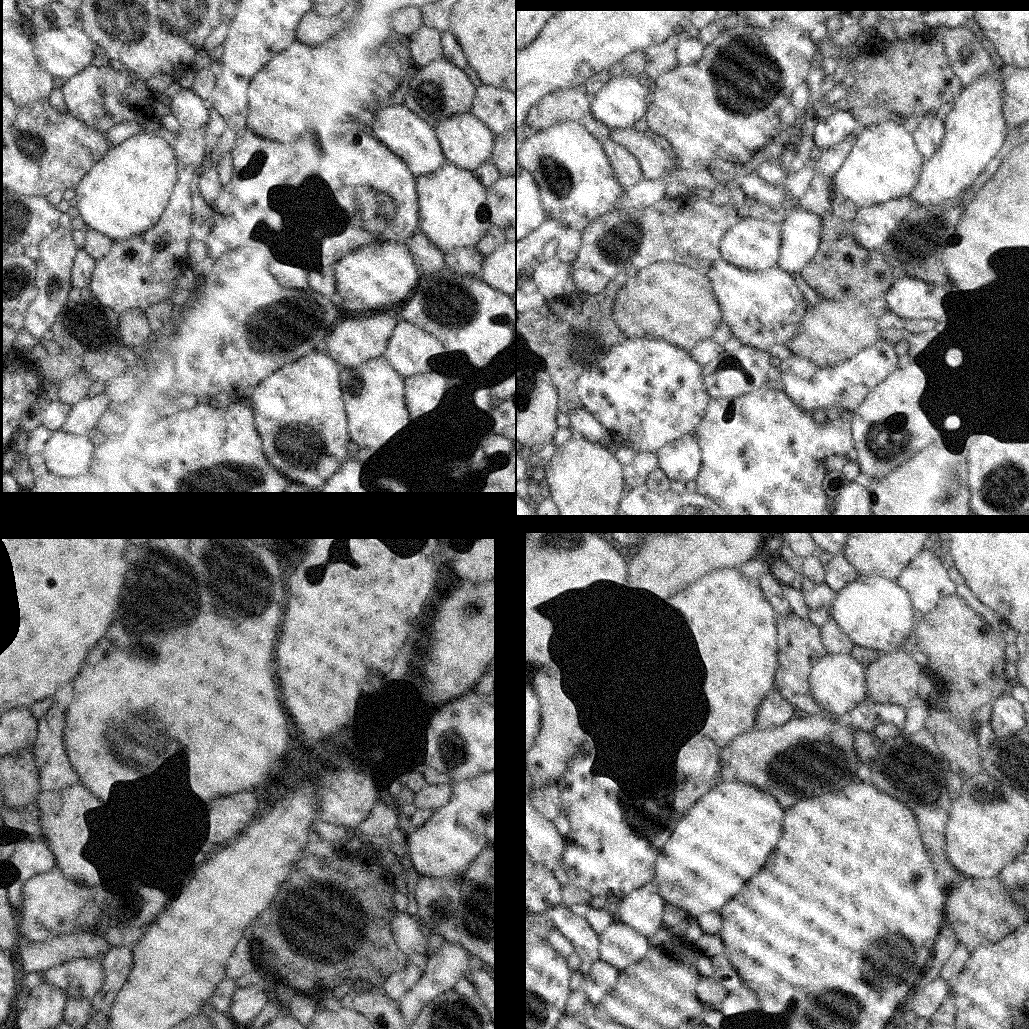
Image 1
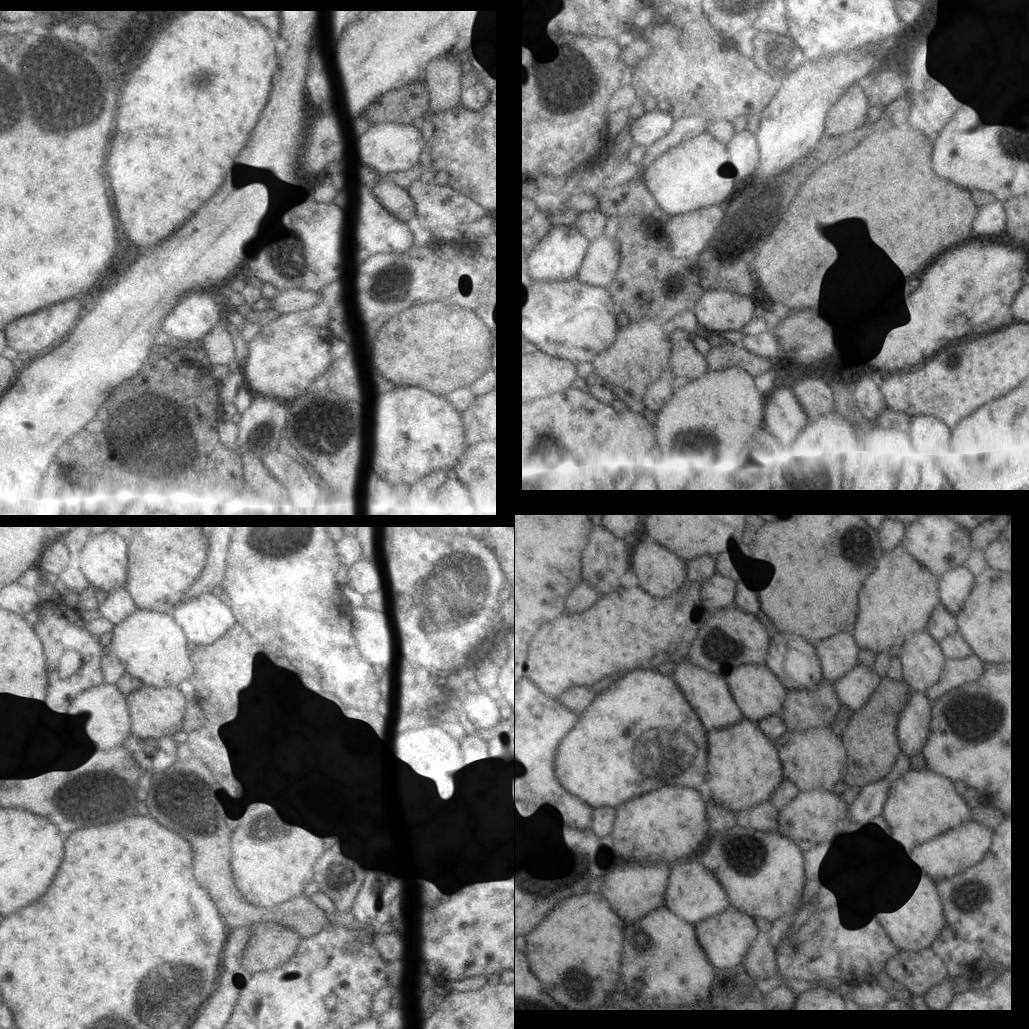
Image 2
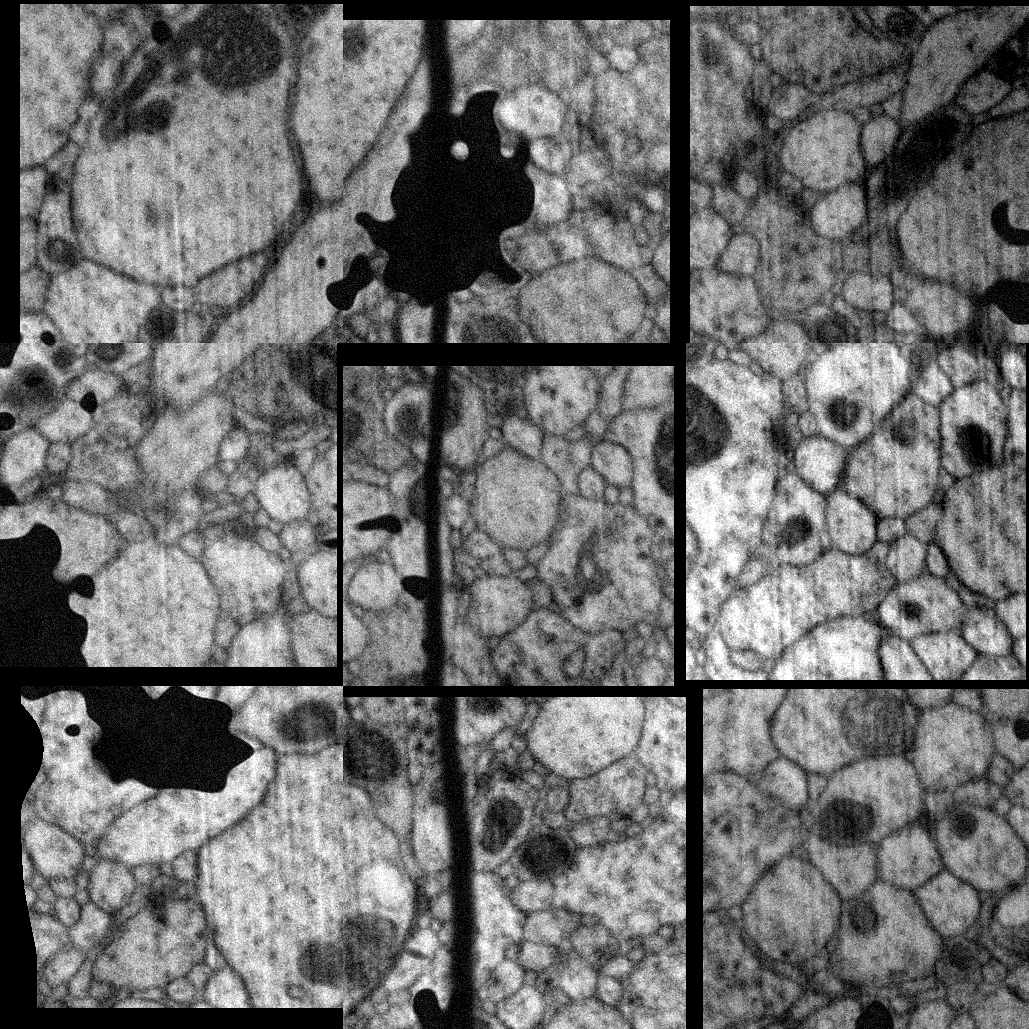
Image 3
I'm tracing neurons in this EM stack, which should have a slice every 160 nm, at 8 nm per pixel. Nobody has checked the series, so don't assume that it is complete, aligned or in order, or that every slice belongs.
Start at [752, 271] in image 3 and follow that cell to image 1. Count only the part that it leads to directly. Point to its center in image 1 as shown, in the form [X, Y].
[800, 234]

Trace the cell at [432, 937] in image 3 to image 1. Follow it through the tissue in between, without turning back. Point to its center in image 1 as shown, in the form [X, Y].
[925, 1001]

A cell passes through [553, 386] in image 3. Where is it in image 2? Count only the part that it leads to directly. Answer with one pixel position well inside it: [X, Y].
[409, 431]

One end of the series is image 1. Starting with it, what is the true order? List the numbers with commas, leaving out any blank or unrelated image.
1, 2, 3

